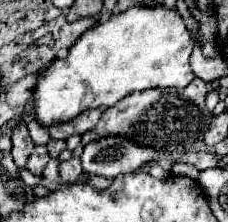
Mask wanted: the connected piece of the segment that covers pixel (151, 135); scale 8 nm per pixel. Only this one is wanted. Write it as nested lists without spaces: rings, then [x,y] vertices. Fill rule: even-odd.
[[[196,78],[186,88],[156,88],[144,90],[136,94],[128,94],[116,106],[110,106],[100,116],[98,124],[82,134],[82,144],[106,138],[106,136],[122,136],[132,138],[132,142],[140,146],[150,146],[162,152],[186,152],[202,142],[204,130],[208,130],[212,122],[212,112],[206,108],[206,82]]]

